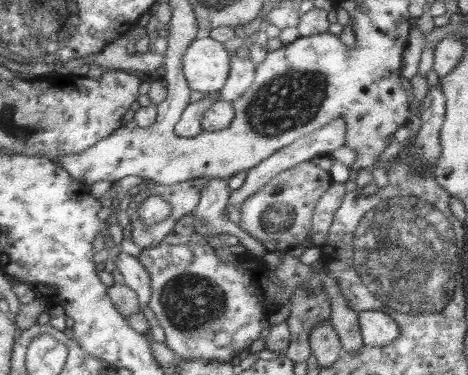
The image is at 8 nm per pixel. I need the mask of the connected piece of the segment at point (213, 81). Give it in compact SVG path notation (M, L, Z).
M203 34L191 45L184 70L192 89L216 95L224 89L232 74L232 53L221 41Z

